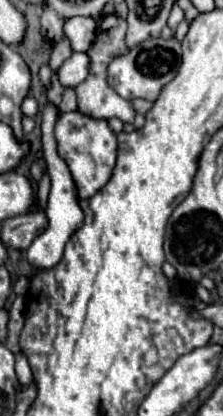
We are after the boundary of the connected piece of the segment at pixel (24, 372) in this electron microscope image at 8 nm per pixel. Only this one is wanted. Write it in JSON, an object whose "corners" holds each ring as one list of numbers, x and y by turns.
{"corners":[[23,353,17,355,17,377,19,377,19,385,21,387,29,387,29,383,33,381,33,375,31,375,31,367,25,359]]}

